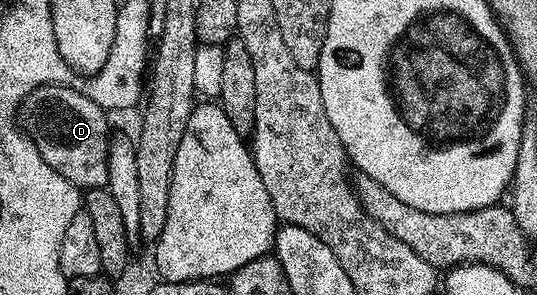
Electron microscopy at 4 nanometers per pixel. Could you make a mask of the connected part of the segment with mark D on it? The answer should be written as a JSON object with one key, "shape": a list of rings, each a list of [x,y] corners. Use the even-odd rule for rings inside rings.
{"shape":[[[45,84],[26,95],[20,109],[24,128],[32,137],[38,153],[62,177],[79,190],[104,188],[110,183],[108,154],[112,131],[106,121],[108,112],[99,101],[88,98],[85,91],[65,84]]]}

